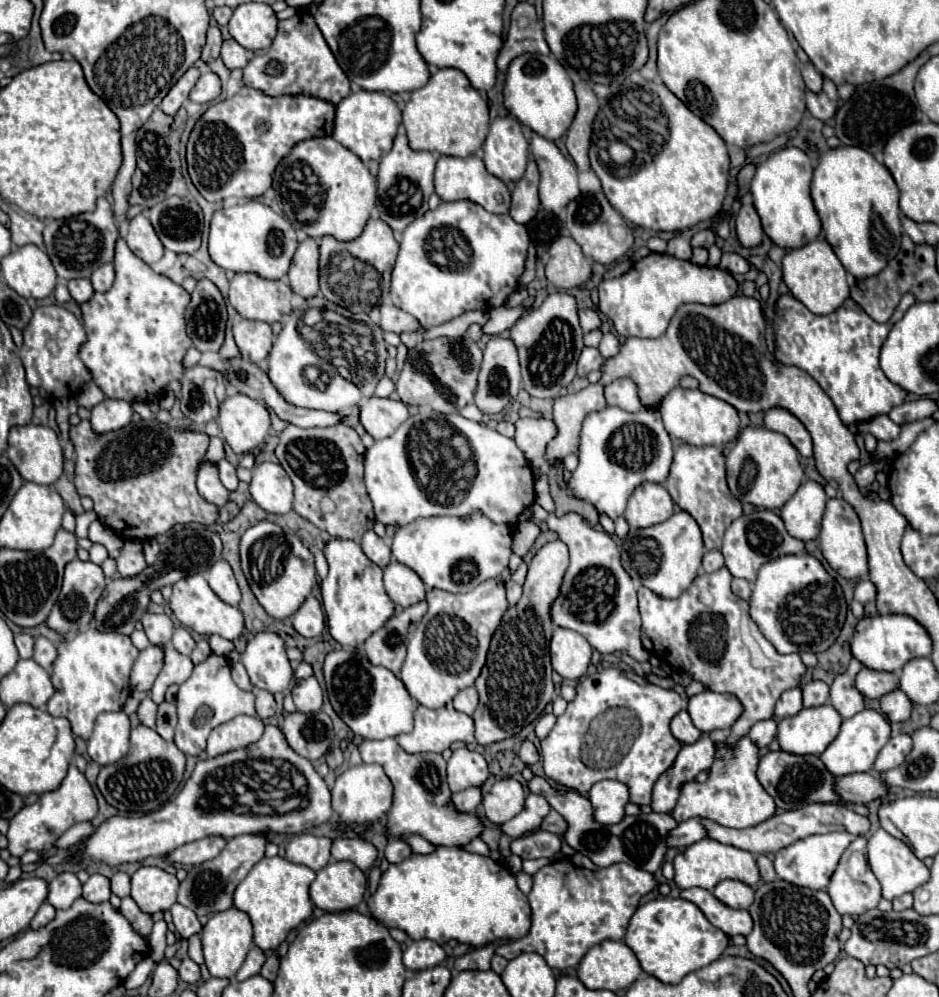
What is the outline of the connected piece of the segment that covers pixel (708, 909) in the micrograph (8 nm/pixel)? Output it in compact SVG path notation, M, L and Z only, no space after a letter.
M683 889L681 897L695 903L703 915L717 927L721 929L725 935L733 937L733 935L749 935L753 921L749 917L749 911L743 909L731 909L727 905L723 905L721 901L717 901L713 897L711 891L707 889Z

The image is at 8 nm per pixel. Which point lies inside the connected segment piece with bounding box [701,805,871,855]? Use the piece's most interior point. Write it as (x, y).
(784, 829)

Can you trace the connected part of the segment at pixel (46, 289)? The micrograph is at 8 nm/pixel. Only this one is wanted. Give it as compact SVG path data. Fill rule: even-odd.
M23 245L1 259L1 275L7 285L25 299L45 299L55 289L55 269L45 251Z

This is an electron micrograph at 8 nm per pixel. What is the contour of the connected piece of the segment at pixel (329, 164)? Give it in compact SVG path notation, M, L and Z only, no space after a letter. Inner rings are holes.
M315 137L297 143L293 151L277 165L273 175L273 189L277 193L277 201L281 203L281 211L313 239L325 235L331 235L337 241L357 239L363 233L363 227L367 225L377 203L375 177L355 153L345 149L333 137ZM287 199L291 207L297 209L287 209ZM291 199L299 199L301 205L293 205ZM307 209L315 209L313 219L301 221L299 215Z

